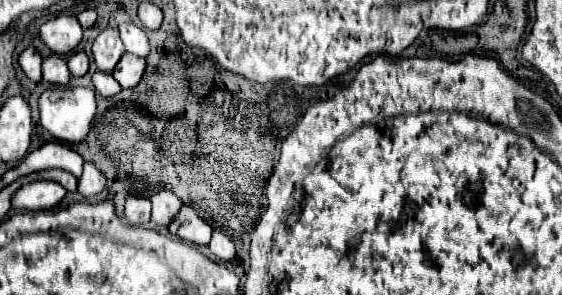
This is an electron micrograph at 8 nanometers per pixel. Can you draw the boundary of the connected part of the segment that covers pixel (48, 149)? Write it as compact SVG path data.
M48 142L48 144L42 144L38 150L30 152L24 158L24 164L26 164L28 172L40 172L40 170L48 170L48 168L62 168L62 170L72 172L76 178L80 178L84 160L72 148L68 148L60 142Z

